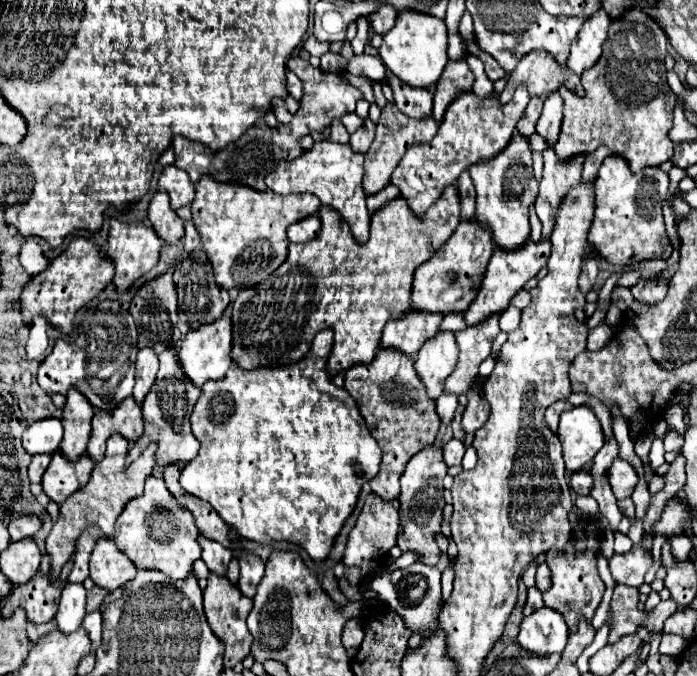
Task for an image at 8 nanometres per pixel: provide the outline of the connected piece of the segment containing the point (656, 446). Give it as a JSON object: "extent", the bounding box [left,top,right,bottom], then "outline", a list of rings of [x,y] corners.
{"extent":[649,438,665,470],"outline":[[[655,438],[653,440],[653,446],[651,446],[651,452],[649,452],[649,462],[653,466],[653,470],[657,470],[661,464],[665,464],[665,448],[663,448],[663,440],[665,438]]]}

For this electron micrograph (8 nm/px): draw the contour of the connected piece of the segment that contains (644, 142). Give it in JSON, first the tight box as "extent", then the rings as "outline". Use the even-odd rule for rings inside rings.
{"extent":[555,8,675,172],"outline":[[[641,8],[627,10],[621,20],[613,22],[617,28],[621,28],[621,32],[613,32],[613,28],[609,28],[609,38],[603,44],[603,48],[607,48],[605,54],[593,68],[581,74],[585,96],[579,98],[567,88],[561,88],[559,92],[563,98],[563,122],[555,152],[561,156],[561,160],[569,160],[579,154],[591,154],[599,146],[607,146],[615,156],[627,160],[631,172],[639,172],[647,166],[661,166],[673,154],[669,130],[673,126],[675,94],[665,78],[665,56],[653,56],[657,48],[665,48],[667,52],[667,36],[659,24],[657,36],[653,36],[653,30],[643,30],[643,26],[651,24],[649,20],[653,20],[653,16],[645,10],[635,10]],[[629,20],[633,20],[633,24],[629,24]],[[613,36],[621,40],[621,46],[613,44]]]}

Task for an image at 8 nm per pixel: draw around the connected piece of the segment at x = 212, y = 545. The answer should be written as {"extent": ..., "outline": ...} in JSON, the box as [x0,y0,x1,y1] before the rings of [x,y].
{"extent":[199,536,233,576],"outline":[[[199,536],[199,544],[203,548],[203,562],[207,564],[207,568],[217,574],[217,576],[225,576],[227,574],[227,566],[233,558],[233,552],[213,540],[207,540],[205,536]]]}

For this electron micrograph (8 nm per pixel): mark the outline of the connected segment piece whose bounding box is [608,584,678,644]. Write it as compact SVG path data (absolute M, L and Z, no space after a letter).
M615 586L610 607L612 609L611 634L608 636L608 644L615 644L621 636L627 634L635 634L639 628L645 628L651 634L659 634L663 629L663 620L667 620L675 611L678 605L672 599L659 602L651 612L641 612L637 608L639 604L639 590L637 588L629 588L629 586Z

